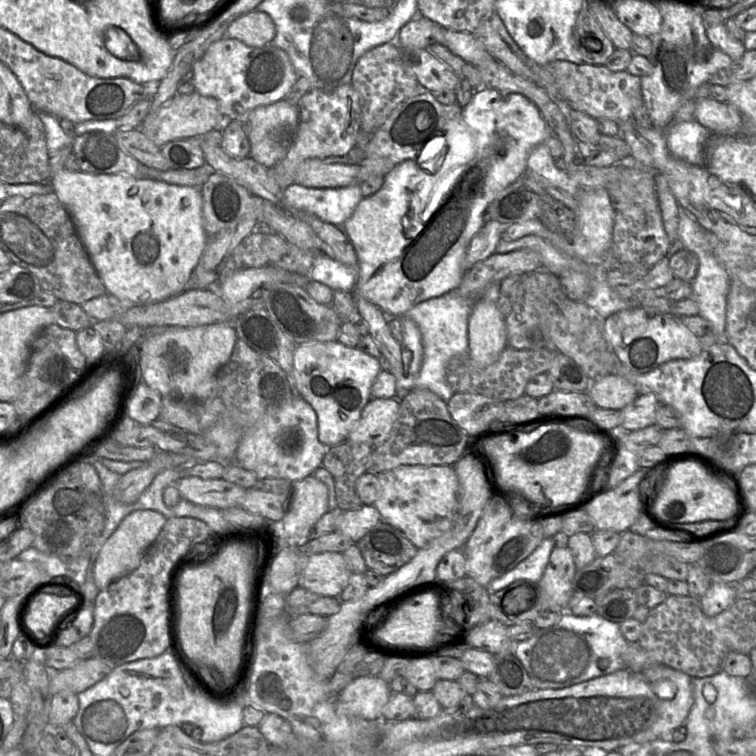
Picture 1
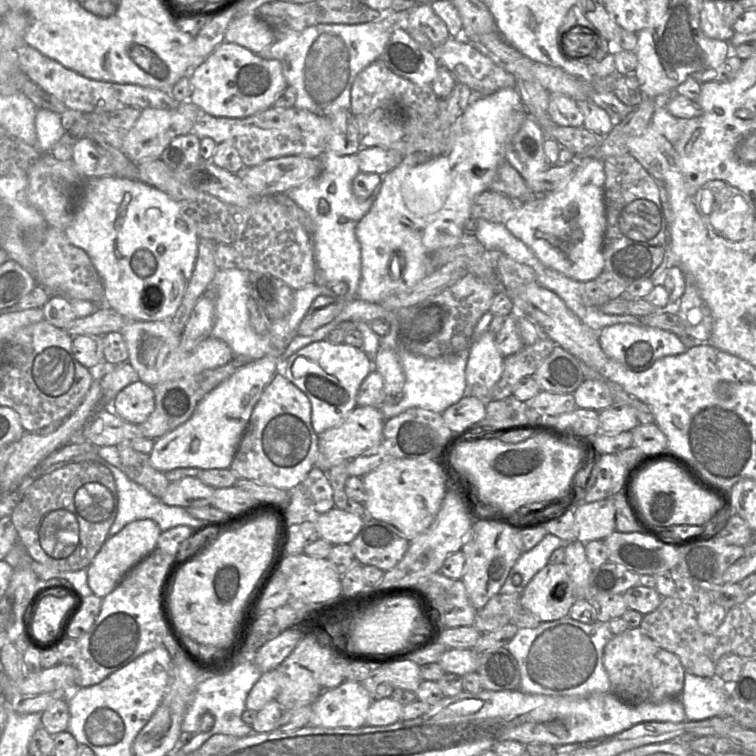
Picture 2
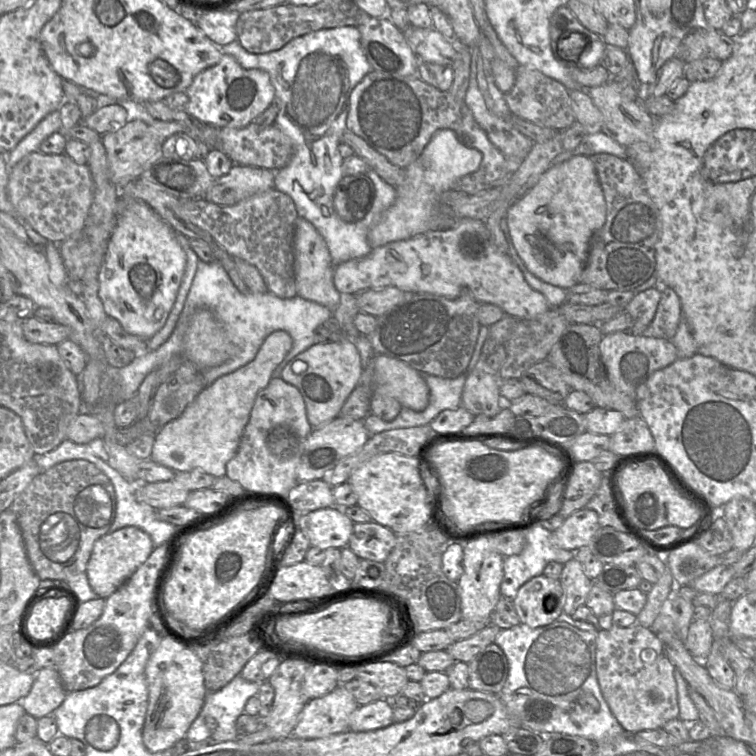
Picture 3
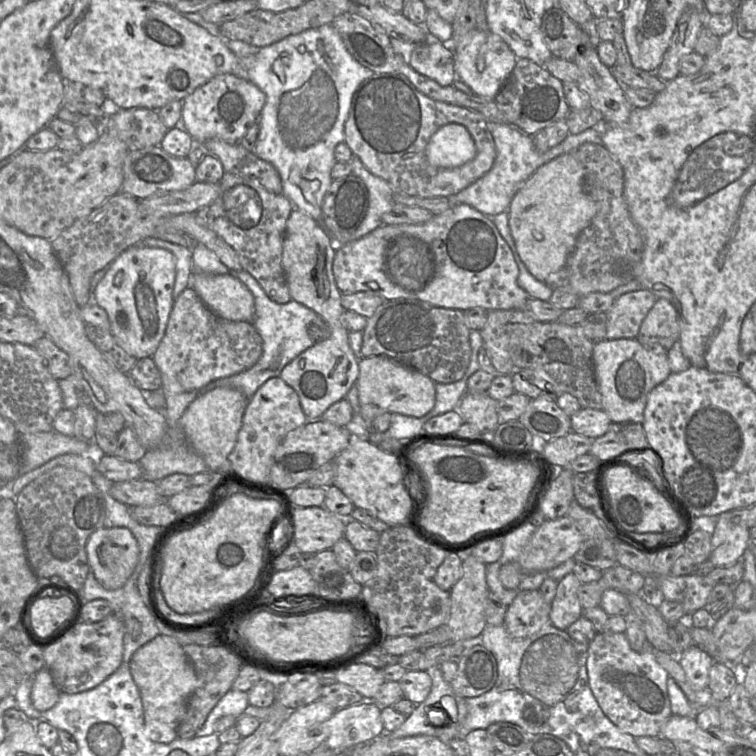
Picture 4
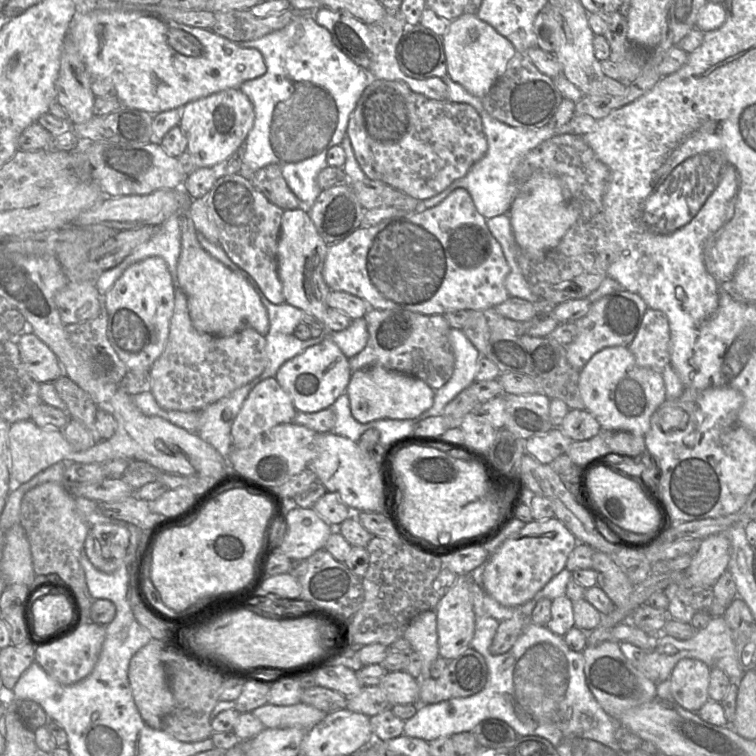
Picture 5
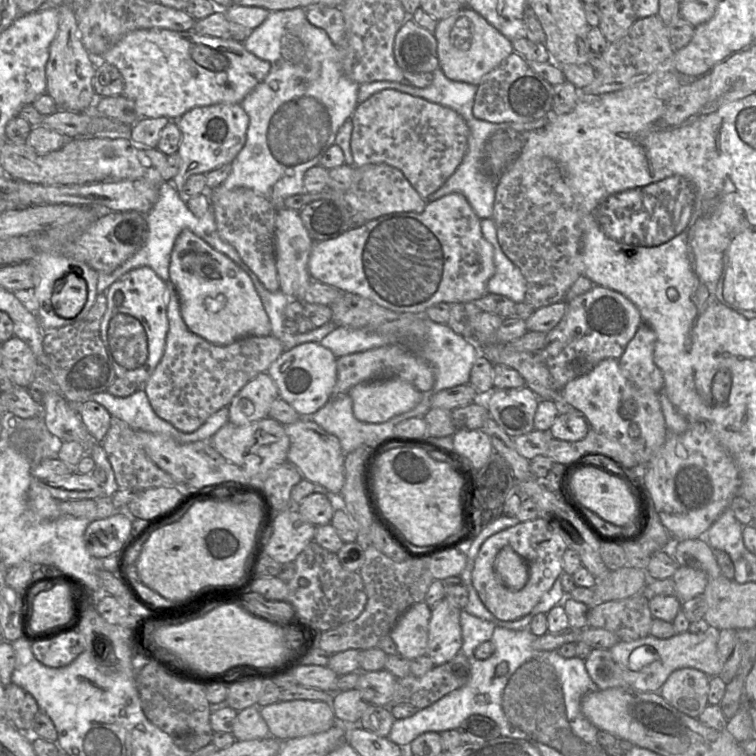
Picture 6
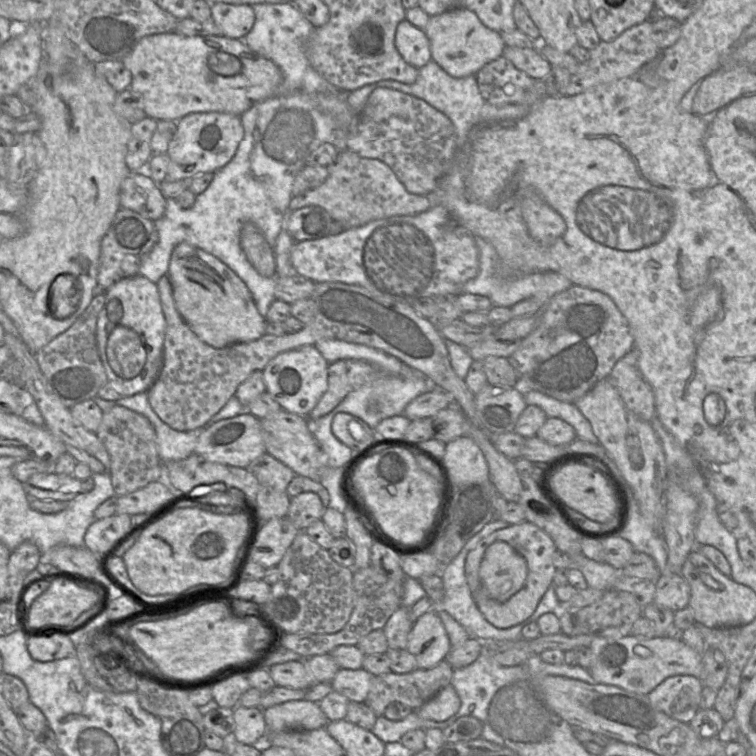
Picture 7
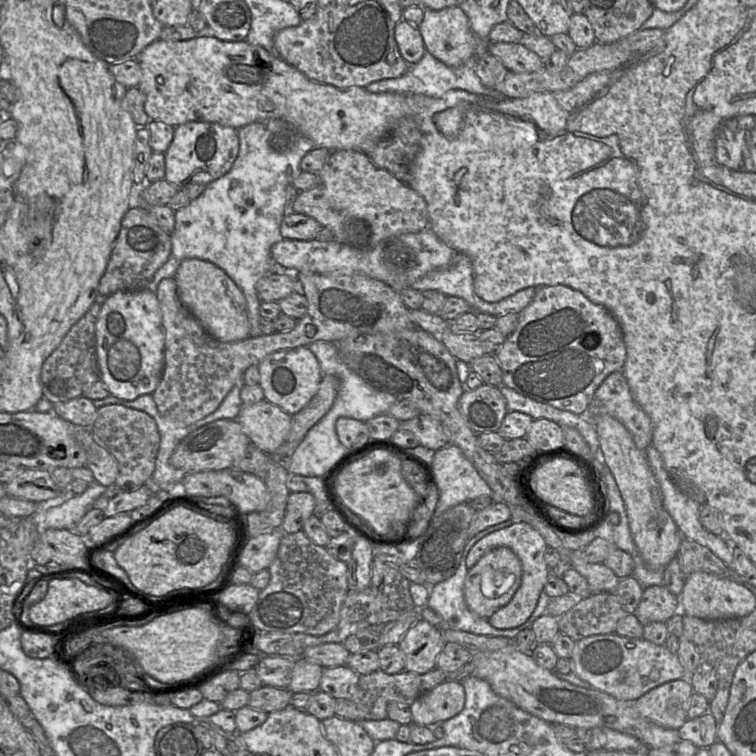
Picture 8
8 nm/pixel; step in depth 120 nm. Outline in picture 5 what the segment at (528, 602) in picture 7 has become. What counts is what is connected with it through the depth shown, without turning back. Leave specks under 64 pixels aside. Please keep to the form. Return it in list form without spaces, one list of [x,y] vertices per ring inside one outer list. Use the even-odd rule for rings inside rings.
[[[555,516],[526,523],[489,556],[482,587],[488,595],[504,606],[522,605],[566,568],[568,557],[578,543],[573,533]]]

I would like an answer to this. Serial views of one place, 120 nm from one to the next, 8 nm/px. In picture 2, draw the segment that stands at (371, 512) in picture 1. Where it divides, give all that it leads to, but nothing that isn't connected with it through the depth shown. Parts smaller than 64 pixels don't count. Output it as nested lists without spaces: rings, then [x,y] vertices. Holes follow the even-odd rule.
[[[337,507],[315,515],[314,521],[320,538],[332,545],[351,544],[365,523],[362,517]]]

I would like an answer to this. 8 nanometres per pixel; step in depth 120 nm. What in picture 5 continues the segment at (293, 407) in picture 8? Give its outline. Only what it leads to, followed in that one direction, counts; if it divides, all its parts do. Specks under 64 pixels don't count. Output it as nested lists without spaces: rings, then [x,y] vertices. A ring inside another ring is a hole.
[[[326,329],[326,335],[319,344],[286,361],[276,373],[275,378],[291,397],[297,411],[313,413],[331,407],[346,391],[352,375],[349,358],[332,340],[332,332],[336,331]]]

